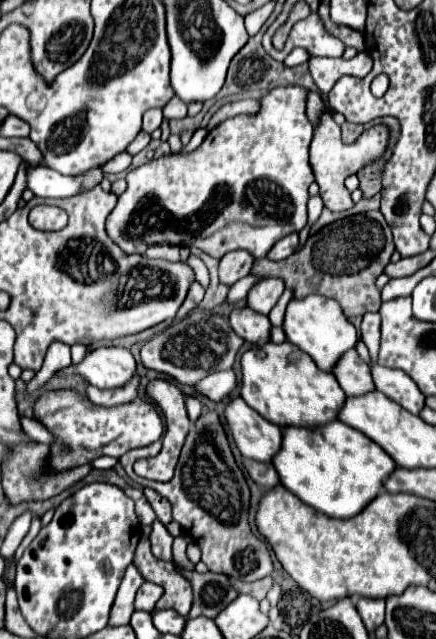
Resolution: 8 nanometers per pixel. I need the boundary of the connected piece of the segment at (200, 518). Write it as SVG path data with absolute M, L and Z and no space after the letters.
M206 410L198 420L192 422L172 480L156 482L138 476L133 470L133 463L140 458L156 456L161 448L162 441L158 440L146 447L132 449L120 458L120 464L134 482L138 482L140 486L150 486L170 500L174 520L200 546L202 562L210 568L210 572L228 574L244 582L254 582L270 576L274 572L272 552L268 542L254 536L248 524L250 488L244 472L236 464L236 458L228 444L226 428L218 412Z

